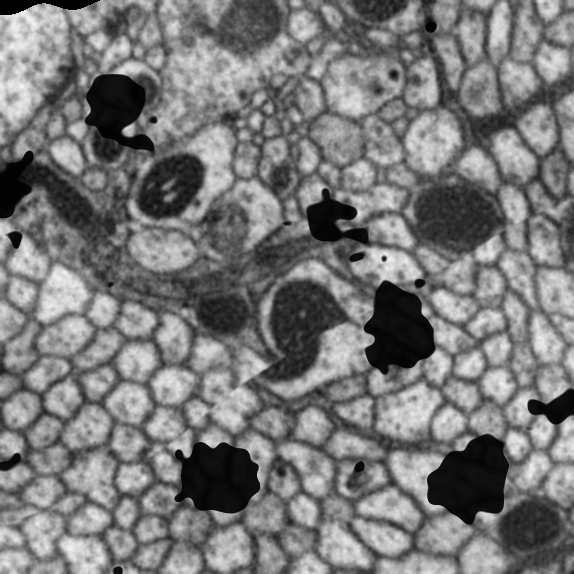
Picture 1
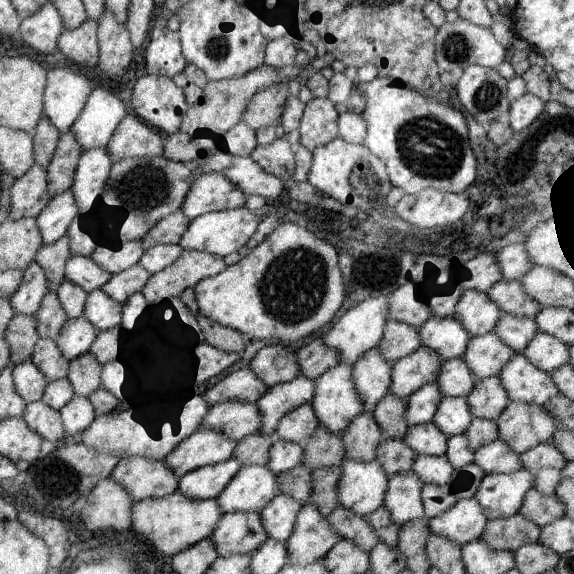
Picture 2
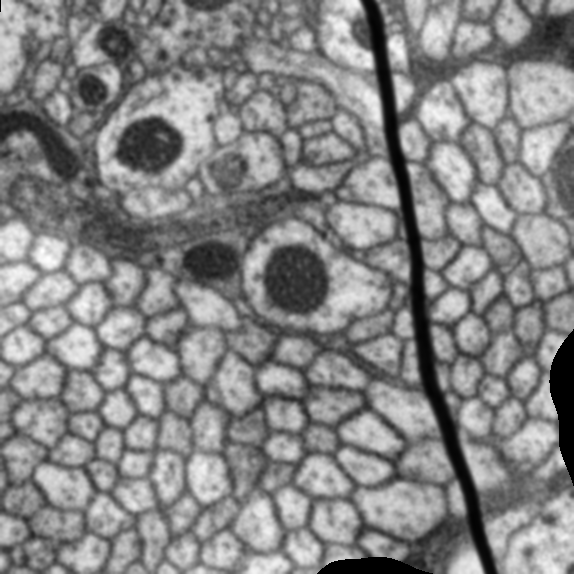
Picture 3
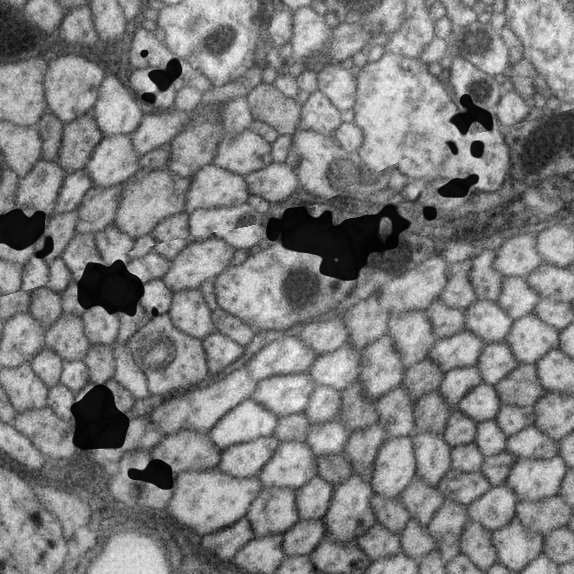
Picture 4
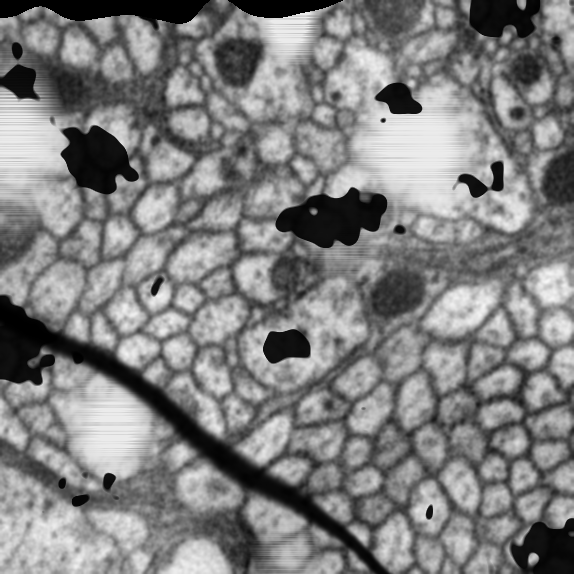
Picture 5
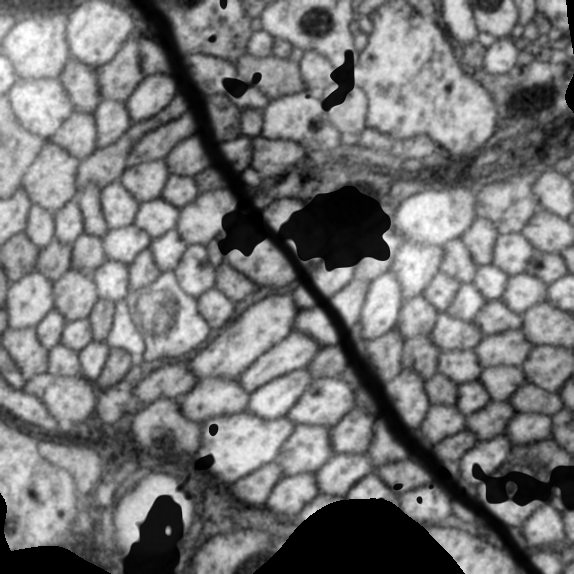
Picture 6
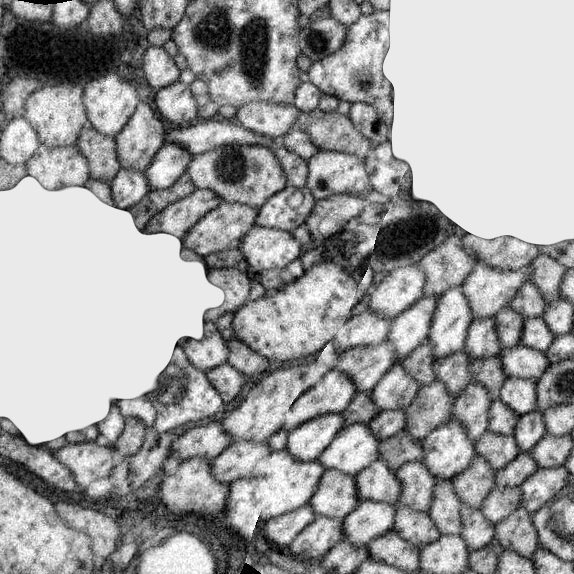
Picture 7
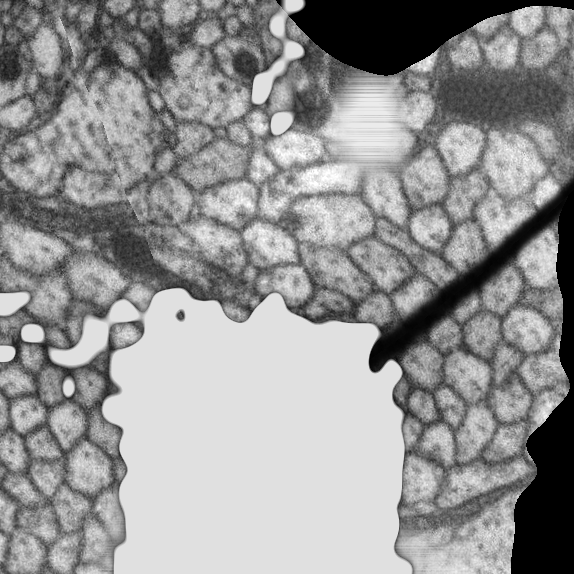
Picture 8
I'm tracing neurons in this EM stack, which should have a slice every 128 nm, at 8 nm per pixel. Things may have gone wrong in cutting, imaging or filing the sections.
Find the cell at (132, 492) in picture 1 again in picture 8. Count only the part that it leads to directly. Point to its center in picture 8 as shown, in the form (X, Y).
(26, 413)

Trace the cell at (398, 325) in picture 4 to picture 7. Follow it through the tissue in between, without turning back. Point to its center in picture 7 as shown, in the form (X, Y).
(489, 291)

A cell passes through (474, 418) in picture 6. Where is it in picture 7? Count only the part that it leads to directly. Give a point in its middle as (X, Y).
(550, 453)

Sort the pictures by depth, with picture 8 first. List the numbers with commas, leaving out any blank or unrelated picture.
8, 7, 6, 5, 4, 3, 2, 1

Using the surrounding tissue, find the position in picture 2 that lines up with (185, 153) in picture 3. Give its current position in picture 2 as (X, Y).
(398, 155)

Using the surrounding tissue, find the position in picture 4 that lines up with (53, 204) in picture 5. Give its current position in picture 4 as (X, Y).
(20, 143)

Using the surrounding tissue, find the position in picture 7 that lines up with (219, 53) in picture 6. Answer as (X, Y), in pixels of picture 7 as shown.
(271, 106)

